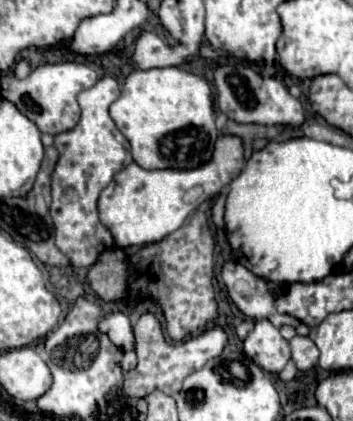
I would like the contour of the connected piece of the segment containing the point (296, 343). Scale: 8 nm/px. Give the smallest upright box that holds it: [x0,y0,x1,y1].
[290,336,318,370]

